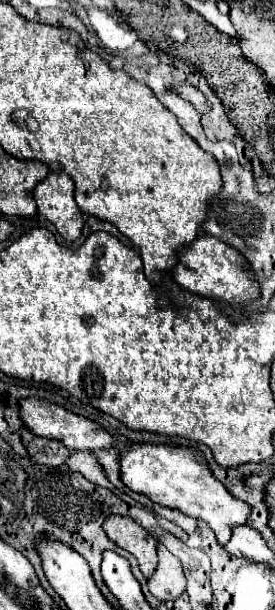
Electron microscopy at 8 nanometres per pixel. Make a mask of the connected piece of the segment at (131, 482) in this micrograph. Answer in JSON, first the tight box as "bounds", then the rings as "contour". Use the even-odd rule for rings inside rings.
{"bounds":[121,443,251,545],"contour":[[[129,443],[121,457],[121,481],[129,489],[147,495],[153,503],[179,509],[193,519],[205,521],[215,531],[215,537],[221,545],[227,545],[233,527],[247,525],[251,517],[251,505],[235,499],[227,487],[213,477],[205,455],[191,447]]]}

